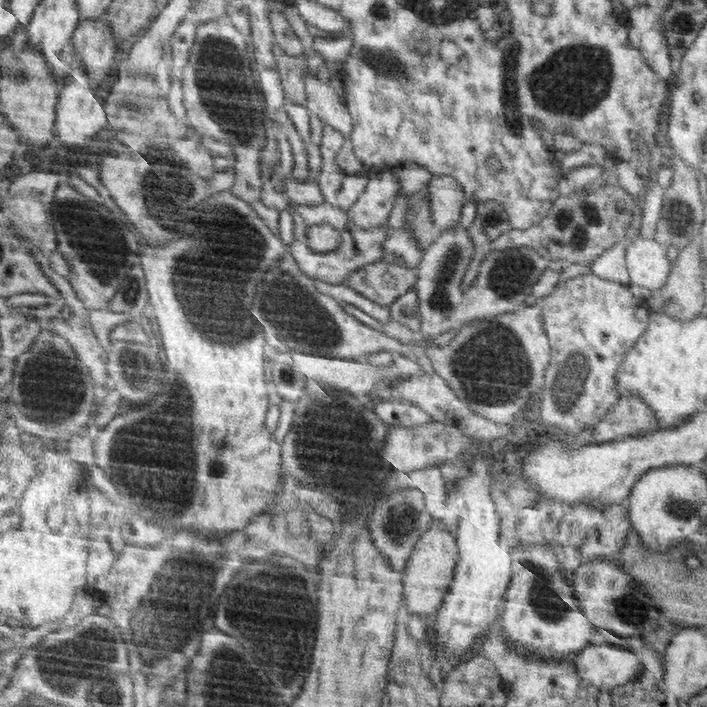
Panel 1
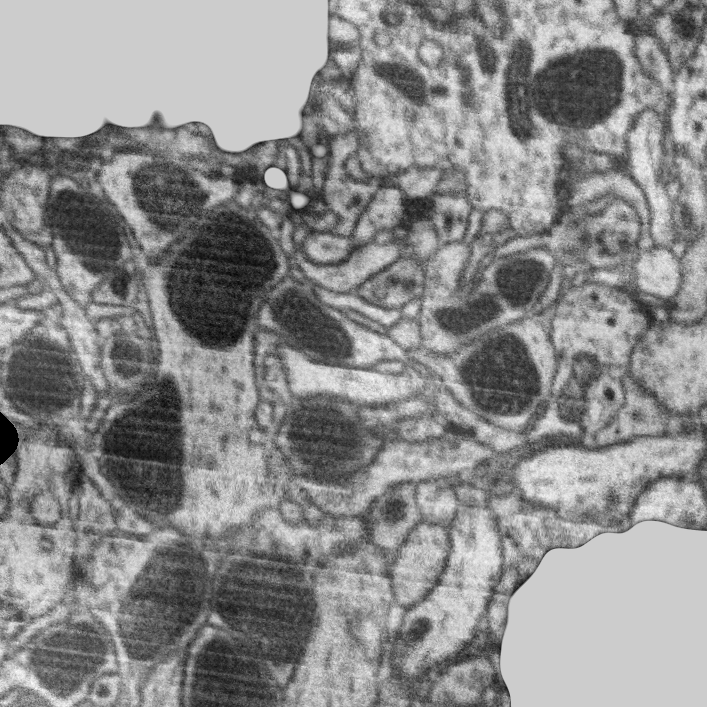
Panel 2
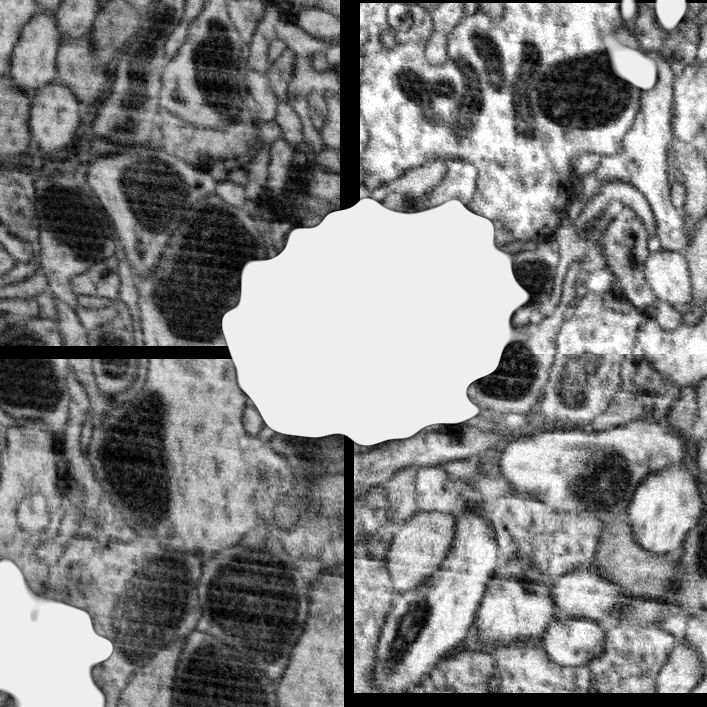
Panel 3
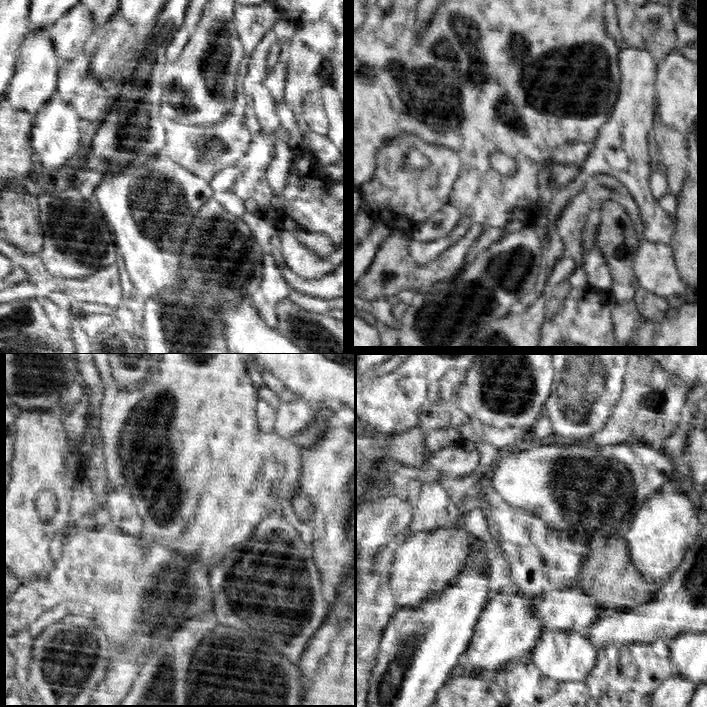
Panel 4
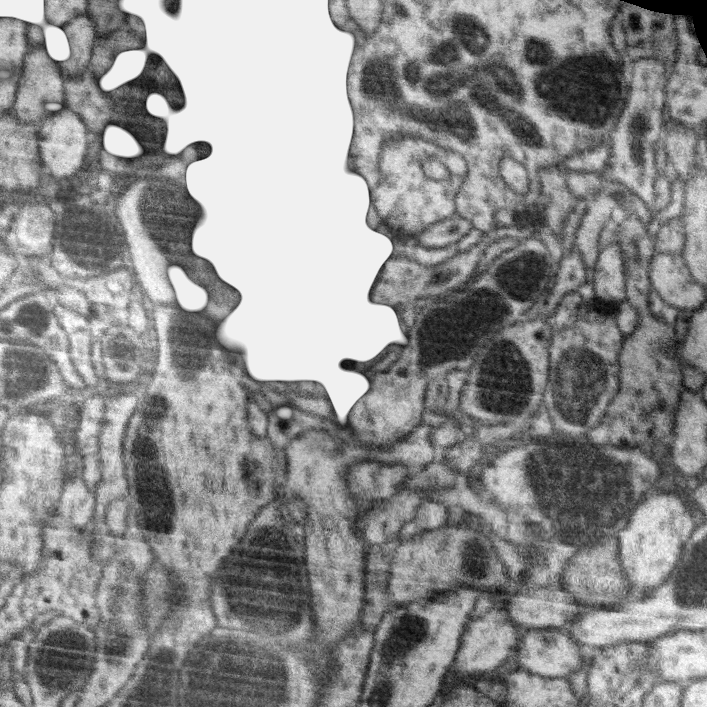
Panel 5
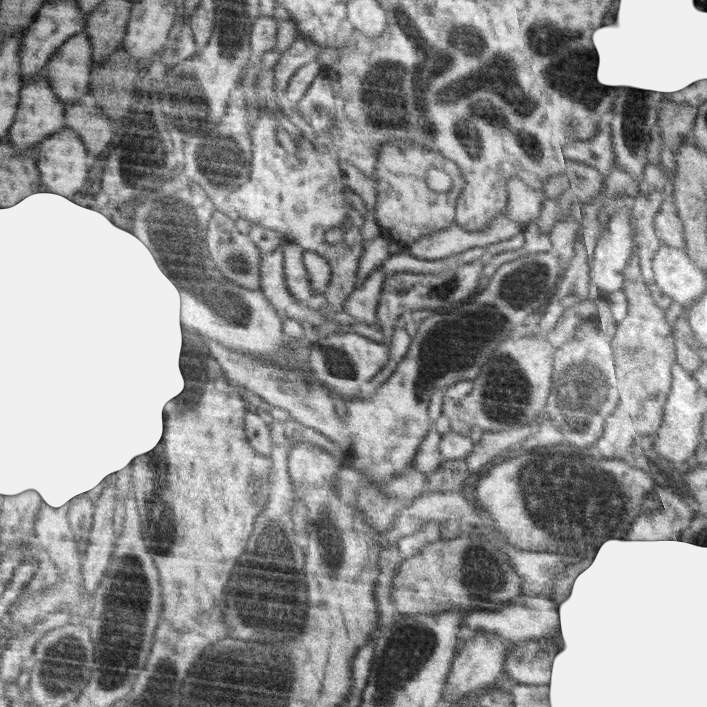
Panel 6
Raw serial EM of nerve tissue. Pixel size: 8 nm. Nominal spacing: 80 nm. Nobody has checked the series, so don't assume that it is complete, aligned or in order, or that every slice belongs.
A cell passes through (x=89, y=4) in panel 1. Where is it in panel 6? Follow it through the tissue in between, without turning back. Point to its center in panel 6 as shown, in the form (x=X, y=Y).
(x=70, y=71)

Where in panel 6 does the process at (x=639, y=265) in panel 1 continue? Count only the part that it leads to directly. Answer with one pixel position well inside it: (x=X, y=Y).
(x=678, y=276)

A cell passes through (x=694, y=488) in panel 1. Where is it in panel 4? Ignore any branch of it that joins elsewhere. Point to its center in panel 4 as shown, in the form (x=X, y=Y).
(x=659, y=538)

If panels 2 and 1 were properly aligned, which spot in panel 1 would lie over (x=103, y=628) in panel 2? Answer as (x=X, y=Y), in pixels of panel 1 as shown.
(x=110, y=636)

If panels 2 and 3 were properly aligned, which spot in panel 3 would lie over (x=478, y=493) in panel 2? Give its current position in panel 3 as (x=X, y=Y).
(x=478, y=479)

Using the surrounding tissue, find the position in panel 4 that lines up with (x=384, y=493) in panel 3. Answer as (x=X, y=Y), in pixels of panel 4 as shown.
(x=387, y=508)

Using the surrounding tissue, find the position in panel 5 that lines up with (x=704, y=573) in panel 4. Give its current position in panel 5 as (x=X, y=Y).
(x=701, y=572)

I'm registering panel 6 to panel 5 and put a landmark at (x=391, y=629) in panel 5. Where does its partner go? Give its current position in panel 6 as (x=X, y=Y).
(x=394, y=640)

